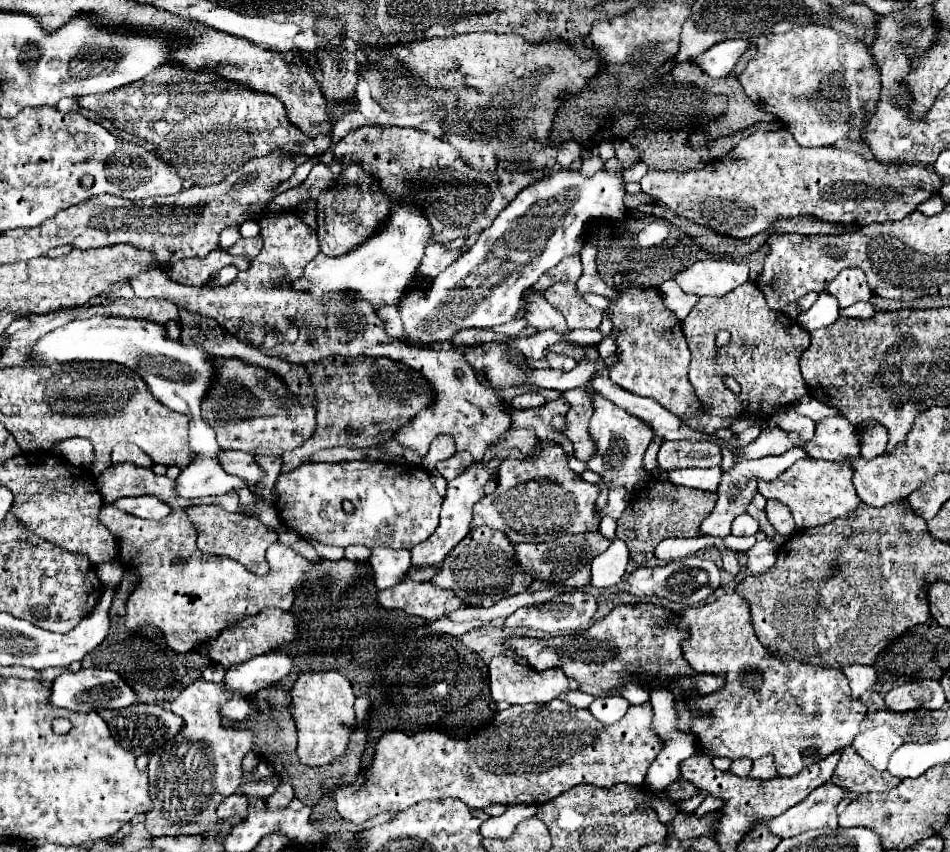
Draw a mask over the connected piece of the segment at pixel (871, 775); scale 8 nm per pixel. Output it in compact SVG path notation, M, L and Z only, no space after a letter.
M847 747L833 771L831 781L849 791L887 791L899 785L901 779L889 775L887 771L875 771L875 767L859 759L859 755L855 755L855 751Z

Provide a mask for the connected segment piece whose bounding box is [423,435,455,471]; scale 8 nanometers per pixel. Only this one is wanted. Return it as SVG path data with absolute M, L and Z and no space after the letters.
M439 435L439 439L435 439L431 443L431 451L427 453L427 459L423 459L423 467L427 467L431 471L437 461L449 459L453 453L455 453L455 443L451 443L451 439L447 439L447 435Z

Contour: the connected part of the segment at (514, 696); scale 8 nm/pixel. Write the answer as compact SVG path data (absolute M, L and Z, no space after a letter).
M497 655L489 663L489 683L491 683L491 697L507 701L511 705L527 705L527 703L547 703L561 693L569 691L569 679L561 671L543 671L537 673L531 665L521 665L513 657Z

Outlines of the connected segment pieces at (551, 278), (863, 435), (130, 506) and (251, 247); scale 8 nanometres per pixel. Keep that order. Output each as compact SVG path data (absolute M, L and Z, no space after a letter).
M571 255L571 257L561 259L561 263L555 265L553 269L549 269L545 275L541 275L539 283L535 283L531 289L543 291L549 285L553 285L555 281L577 281L581 277L581 273L583 273L583 267L581 267L579 255Z
M867 421L865 431L859 431L859 443L861 443L861 457L875 459L885 451L885 445L887 445L885 427L877 421Z
M143 495L143 497L121 497L113 503L117 509L131 513L135 517L143 517L143 519L163 519L167 517L171 511L169 507L163 507L163 503L159 503L159 499L155 499L153 495Z
M257 235L257 237L253 237L253 239L239 239L239 241L233 245L231 255L247 255L247 257L255 257L255 255L259 255L261 247L263 247L261 235Z

